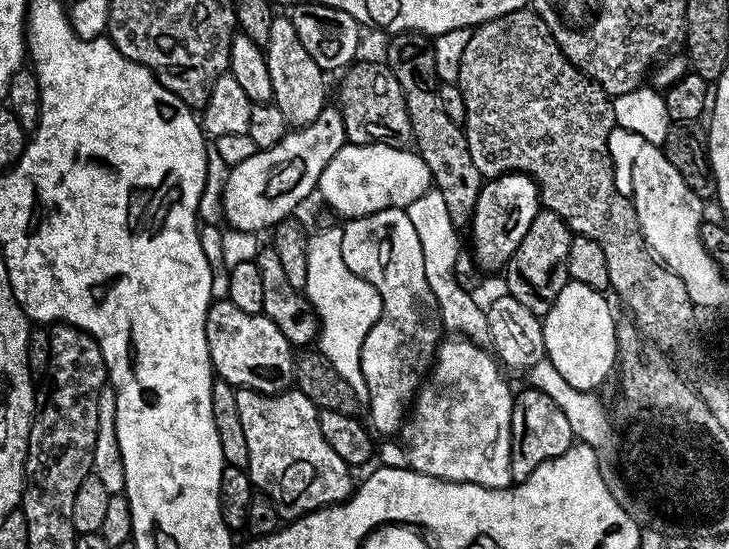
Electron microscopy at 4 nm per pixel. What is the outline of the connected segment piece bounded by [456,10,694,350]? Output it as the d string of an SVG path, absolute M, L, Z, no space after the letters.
M534 10L507 12L505 16L473 27L471 33L466 51L462 53L462 66L458 66L456 83L460 86L462 102L466 102L464 137L481 177L506 176L510 172L525 172L532 177L540 191L540 203L547 211L558 214L575 235L594 238L594 242L602 246L610 270L611 291L620 295L636 327L657 348L679 349L688 332L694 305L690 294L686 294L686 286L682 286L682 278L660 263L648 247L631 199L625 193L623 196L616 185L612 152L608 149L608 135L614 132L608 93L569 62L558 42L554 42L546 22L542 22Z

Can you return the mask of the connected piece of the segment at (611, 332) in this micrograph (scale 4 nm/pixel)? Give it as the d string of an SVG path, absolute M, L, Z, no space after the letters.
M577 280L568 281L558 294L554 306L542 318L543 342L546 358L556 366L561 376L570 386L582 391L595 391L612 372L618 362L617 350L617 319L614 318L612 308L606 300L604 292L596 291L593 287L580 283Z

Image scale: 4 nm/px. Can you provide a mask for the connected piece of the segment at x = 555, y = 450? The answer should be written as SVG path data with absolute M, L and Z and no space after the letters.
M531 386L525 392L517 391L512 401L512 449L510 450L510 470L513 481L525 480L542 462L566 454L574 442L570 423L558 408L558 403L547 397L542 390Z

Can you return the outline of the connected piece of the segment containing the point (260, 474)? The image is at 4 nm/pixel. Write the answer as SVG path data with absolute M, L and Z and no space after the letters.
M236 388L238 414L246 430L246 447L250 449L247 473L252 487L274 502L278 514L291 522L307 512L317 512L329 504L343 504L354 491L350 466L322 438L320 417L315 404L299 390L276 395Z

